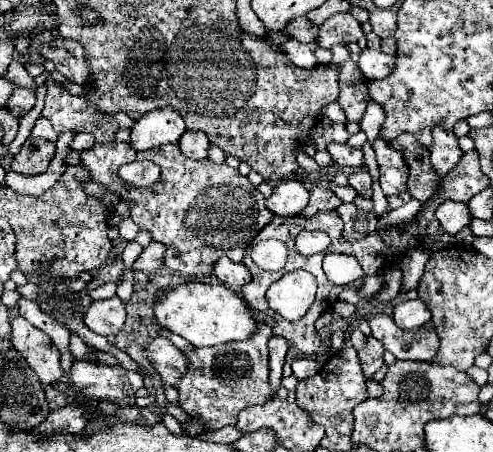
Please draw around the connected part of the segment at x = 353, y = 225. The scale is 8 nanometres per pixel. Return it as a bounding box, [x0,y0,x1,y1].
[337,203,379,241]

